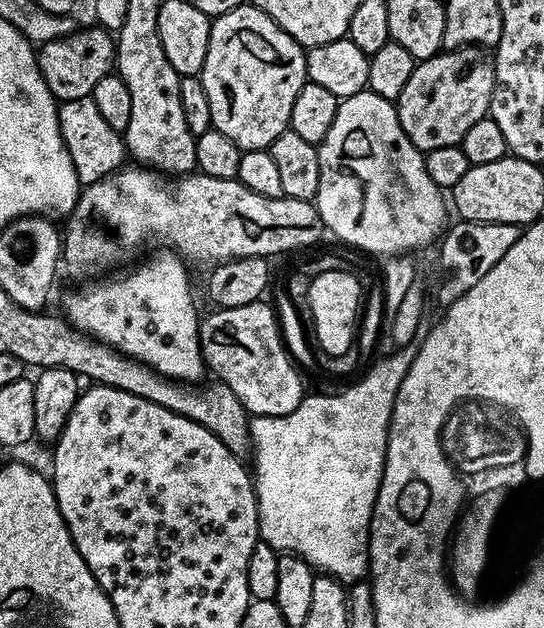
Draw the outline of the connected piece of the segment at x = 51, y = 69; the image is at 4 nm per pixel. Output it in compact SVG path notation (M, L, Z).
M81 29L67 38L46 42L39 47L40 71L50 92L61 103L89 97L98 80L113 73L116 60L116 43L113 35L106 29L95 29Z

